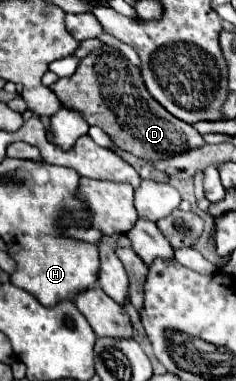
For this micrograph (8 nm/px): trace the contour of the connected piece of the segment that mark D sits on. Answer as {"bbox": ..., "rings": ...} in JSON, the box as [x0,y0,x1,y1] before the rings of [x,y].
{"bbox":[51,45,205,161],"rings":[[[109,45],[93,49],[79,61],[77,71],[71,77],[59,79],[51,85],[51,89],[61,105],[81,111],[89,125],[101,127],[111,137],[115,147],[141,159],[155,161],[205,143],[189,123],[183,123],[169,111],[161,109],[161,105],[149,95],[139,71],[135,71],[121,51]]]}

